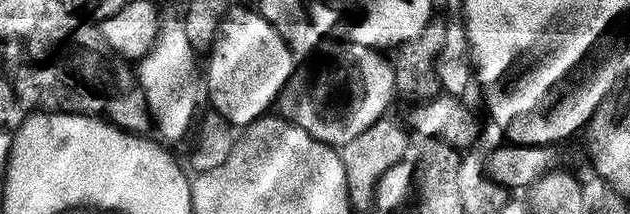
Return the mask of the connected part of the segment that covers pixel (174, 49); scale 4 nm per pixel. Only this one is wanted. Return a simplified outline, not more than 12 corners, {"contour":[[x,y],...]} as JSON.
{"contour":[[182,21],[135,68],[161,138],[188,134],[203,86]]}

